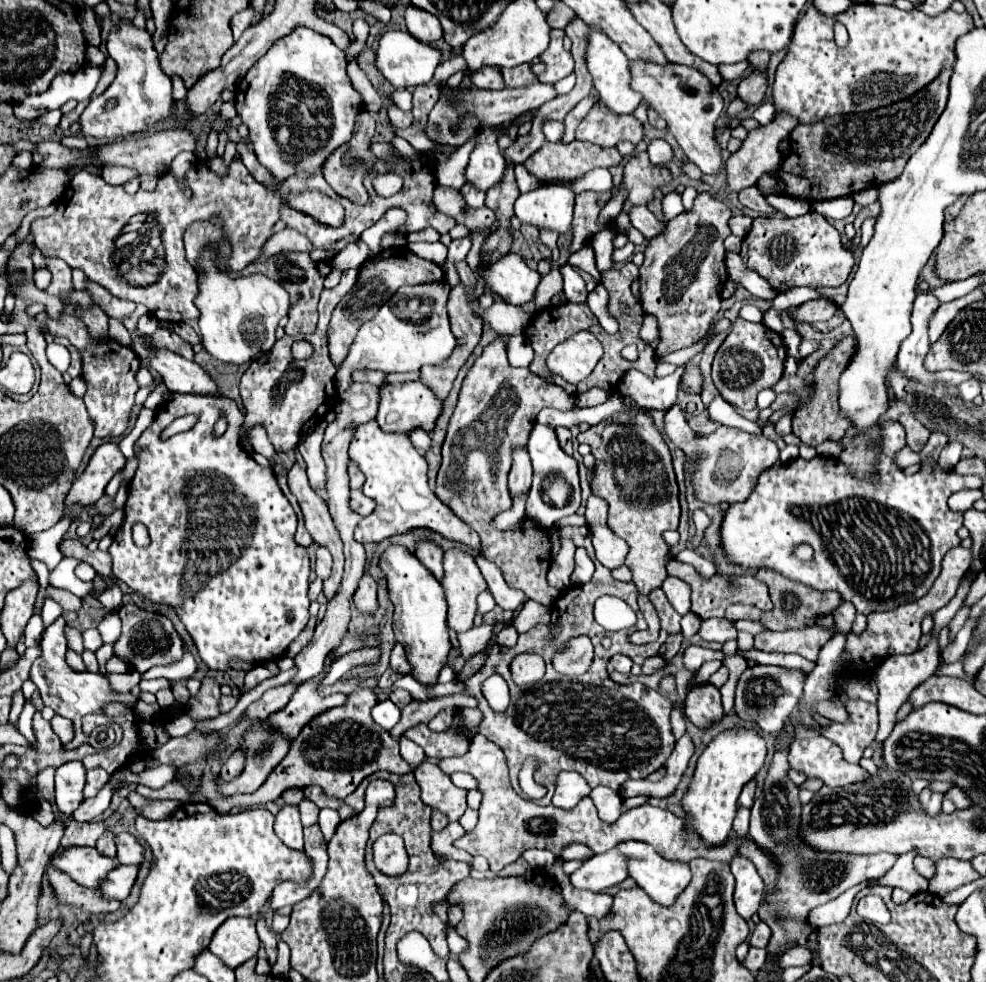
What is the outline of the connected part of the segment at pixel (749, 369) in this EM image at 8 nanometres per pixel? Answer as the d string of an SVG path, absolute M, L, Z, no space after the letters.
M738 318L734 322L732 332L726 336L726 340L722 342L722 346L714 356L712 380L726 402L736 404L742 410L752 410L756 408L758 392L774 386L782 378L784 360L786 360L786 346L780 334L772 332L764 324L754 324Z

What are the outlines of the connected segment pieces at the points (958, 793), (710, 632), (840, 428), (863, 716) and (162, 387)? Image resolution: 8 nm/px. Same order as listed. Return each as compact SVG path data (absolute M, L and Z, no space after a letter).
M950 788L948 792L944 792L944 796L950 798L956 804L956 808L968 808L970 806L970 800L966 798L966 794L960 788Z
M708 618L708 620L702 620L698 634L704 640L714 640L724 644L726 640L736 638L736 628L734 628L734 622L728 622L726 618Z
M842 336L836 346L818 362L818 366L812 372L812 396L808 402L804 402L794 418L792 418L792 432L808 446L818 446L822 440L838 440L838 436L844 436L844 428L848 426L846 420L838 416L838 372L846 368L846 360L850 360L850 352L854 352L854 340L850 336Z
M852 700L846 710L850 712L850 722L832 722L820 732L842 748L846 762L860 762L862 752L874 744L878 730L878 708L876 704Z
M159 382L156 388L149 394L143 406L153 411L158 410L162 406L162 402L164 402L163 394L166 390L167 387L164 382Z

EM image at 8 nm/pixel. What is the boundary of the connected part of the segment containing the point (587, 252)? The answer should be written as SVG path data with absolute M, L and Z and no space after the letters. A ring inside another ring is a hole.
M586 244L578 252L570 254L568 262L570 262L570 266L576 266L576 268L588 272L600 284L600 272L596 268L596 254L594 254L594 248L590 244Z

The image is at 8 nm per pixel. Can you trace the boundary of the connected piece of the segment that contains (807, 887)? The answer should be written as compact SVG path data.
M788 748L784 750L776 750L774 758L772 758L772 766L770 772L764 780L764 790L762 794L754 800L754 806L750 808L750 838L754 842L758 842L758 846L766 846L772 854L776 854L776 860L782 864L780 866L780 882L776 886L776 890L772 894L766 894L764 904L760 906L758 914L760 918L772 928L772 940L768 944L768 960L770 960L770 952L774 952L774 944L778 944L778 940L794 940L800 946L806 946L808 950L812 950L814 954L814 940L816 940L816 926L808 926L804 924L808 918L808 912L820 904L826 904L830 900L834 900L836 896L840 896L842 892L846 892L848 888L868 880L868 878L882 878L894 864L896 858L894 854L868 854L868 856L850 856L850 854L820 854L814 852L810 848L804 848L804 844L798 838L798 820L800 820L800 802L798 802L798 788L796 784L792 784L786 776L786 772L790 770L788 766Z

